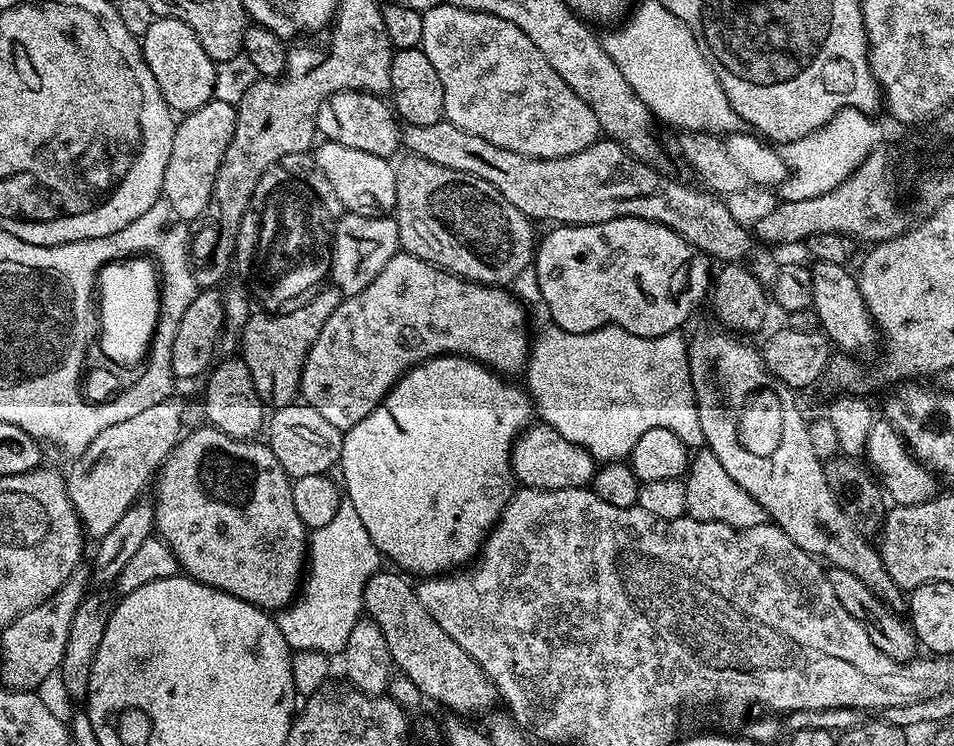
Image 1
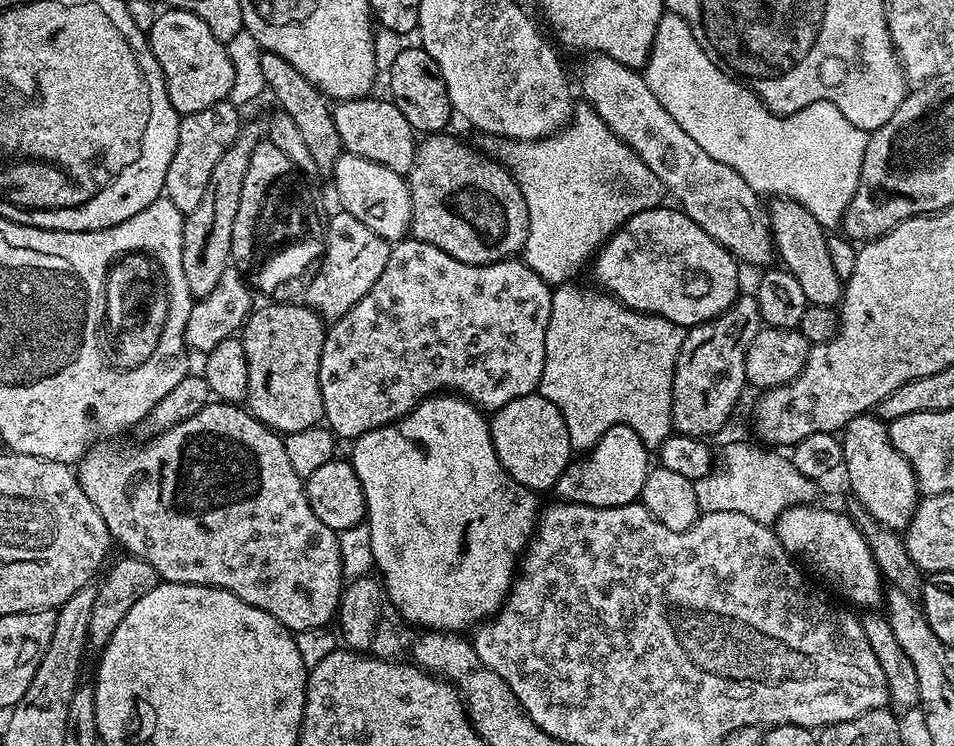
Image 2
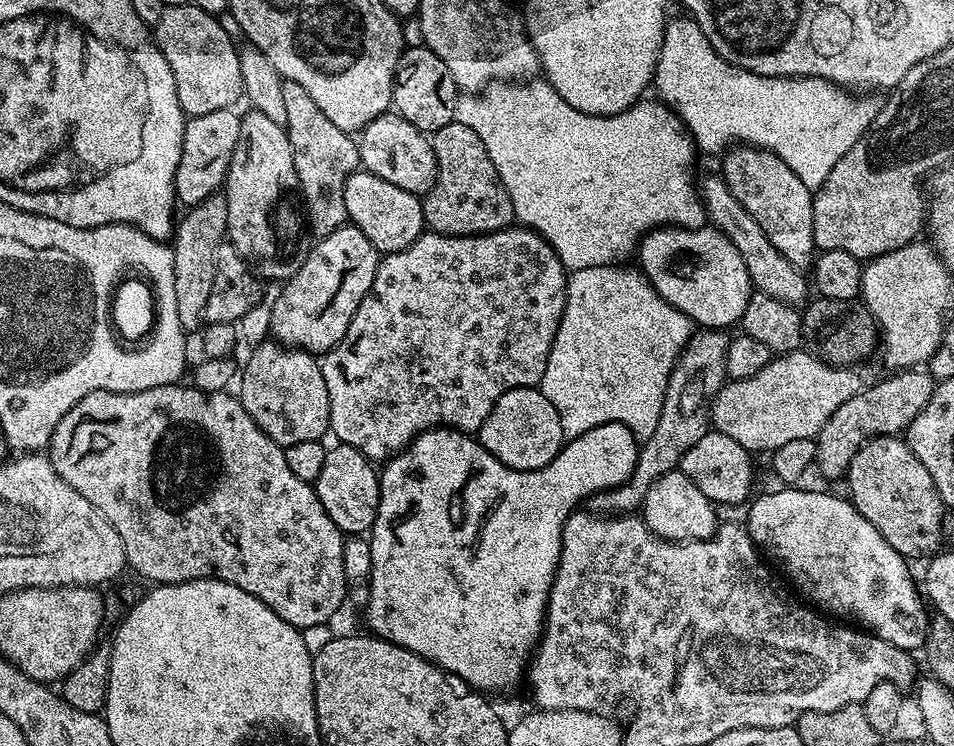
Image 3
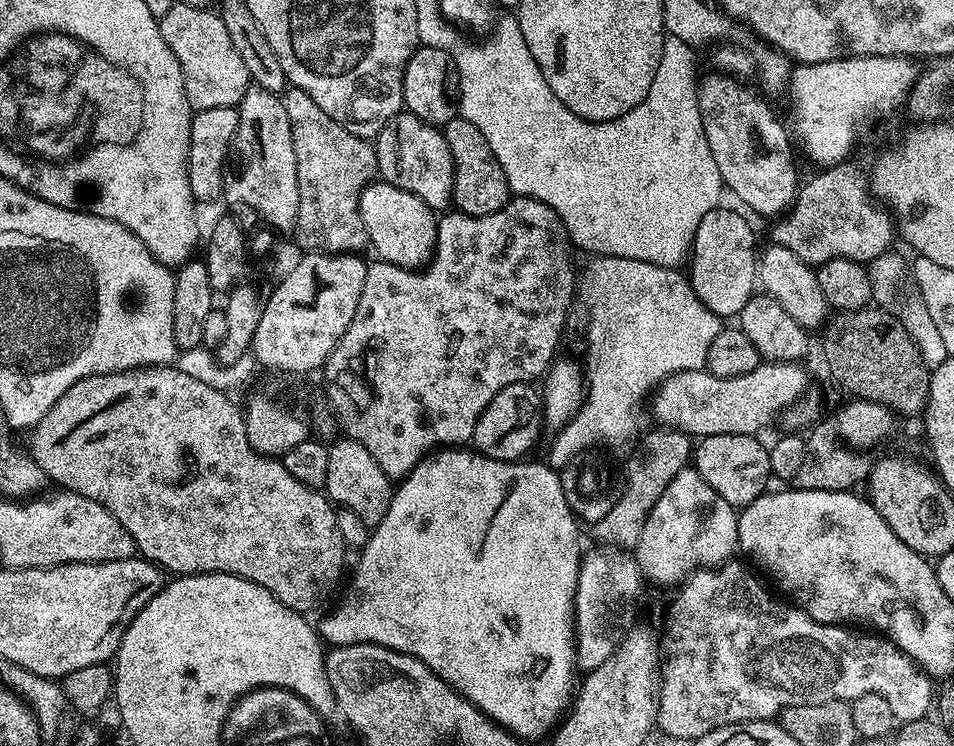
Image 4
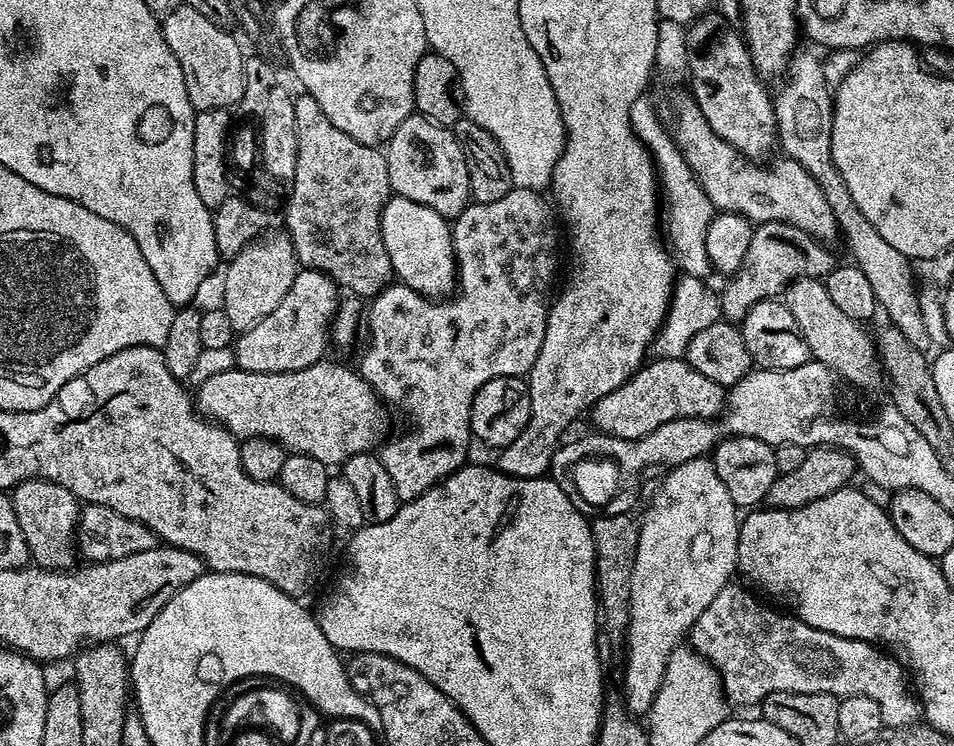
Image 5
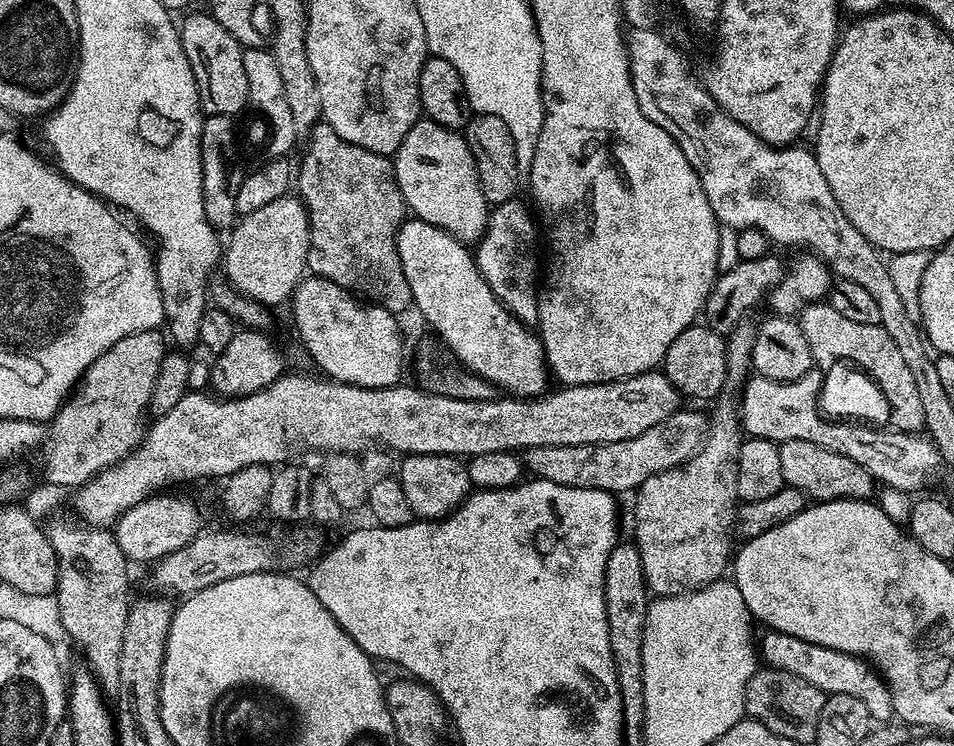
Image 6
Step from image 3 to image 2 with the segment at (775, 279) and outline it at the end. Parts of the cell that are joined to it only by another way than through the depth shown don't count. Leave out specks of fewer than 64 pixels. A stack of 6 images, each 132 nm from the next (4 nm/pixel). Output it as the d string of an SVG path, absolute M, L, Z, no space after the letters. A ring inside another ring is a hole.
M592 54L588 58L580 72L580 88L588 99L585 100L587 107L593 108L598 118L602 118L602 122L610 126L615 136L626 142L630 150L639 154L642 162L646 162L646 166L650 166L650 170L660 179L667 195L673 196L683 212L714 242L720 243L741 265L753 264L756 268L761 267L760 269L768 266L763 264L774 260L772 230L768 227L762 204L760 208L761 197L753 188L746 186L742 174L738 174L738 170L730 170L730 166L718 162L718 158L710 158L710 154L706 154L706 150L702 150L702 146L698 146L698 142L694 142L694 138L690 138L690 134L686 134L686 130L682 130L682 126L678 126L678 122L674 122L674 118L666 114L666 106L662 106L662 102L654 98L654 90L650 90L650 86L637 69L628 68L622 62L603 54Z

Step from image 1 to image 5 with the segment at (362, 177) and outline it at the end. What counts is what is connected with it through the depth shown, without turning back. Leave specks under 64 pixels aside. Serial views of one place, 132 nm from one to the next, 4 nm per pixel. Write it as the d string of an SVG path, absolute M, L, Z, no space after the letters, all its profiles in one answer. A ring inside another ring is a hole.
M393 195L382 210L382 242L390 254L392 271L399 283L429 298L444 298L457 287L456 255L452 252L452 229L438 210Z

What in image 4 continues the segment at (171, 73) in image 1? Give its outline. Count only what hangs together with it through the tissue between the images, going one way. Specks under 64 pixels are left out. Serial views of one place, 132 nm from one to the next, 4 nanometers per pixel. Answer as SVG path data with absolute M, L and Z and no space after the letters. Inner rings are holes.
M178 2L166 15L159 17L159 22L166 46L174 50L174 58L178 58L178 66L182 66L186 98L190 102L193 113L214 110L218 106L236 108L250 87L250 79L241 55L230 42L230 35L226 32L226 26L223 25L223 18L208 8L195 8Z

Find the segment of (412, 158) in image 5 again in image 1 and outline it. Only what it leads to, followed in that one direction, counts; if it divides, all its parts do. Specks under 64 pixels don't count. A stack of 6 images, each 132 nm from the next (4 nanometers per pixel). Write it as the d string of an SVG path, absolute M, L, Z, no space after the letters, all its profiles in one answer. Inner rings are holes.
M342 90L338 94L330 94L316 115L316 131L324 140L333 140L342 146L363 150L365 154L378 154L385 158L392 158L402 148L401 121L389 101L375 92Z

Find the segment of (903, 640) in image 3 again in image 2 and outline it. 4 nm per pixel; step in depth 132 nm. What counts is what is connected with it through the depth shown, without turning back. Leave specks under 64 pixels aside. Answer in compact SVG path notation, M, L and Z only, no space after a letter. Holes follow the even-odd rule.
M804 504L785 509L774 523L776 537L801 565L820 572L821 578L838 595L849 600L849 605L857 604L860 610L879 609L885 589L880 588L882 577L870 554L870 546L866 546L866 538L862 538L851 516L822 507Z

